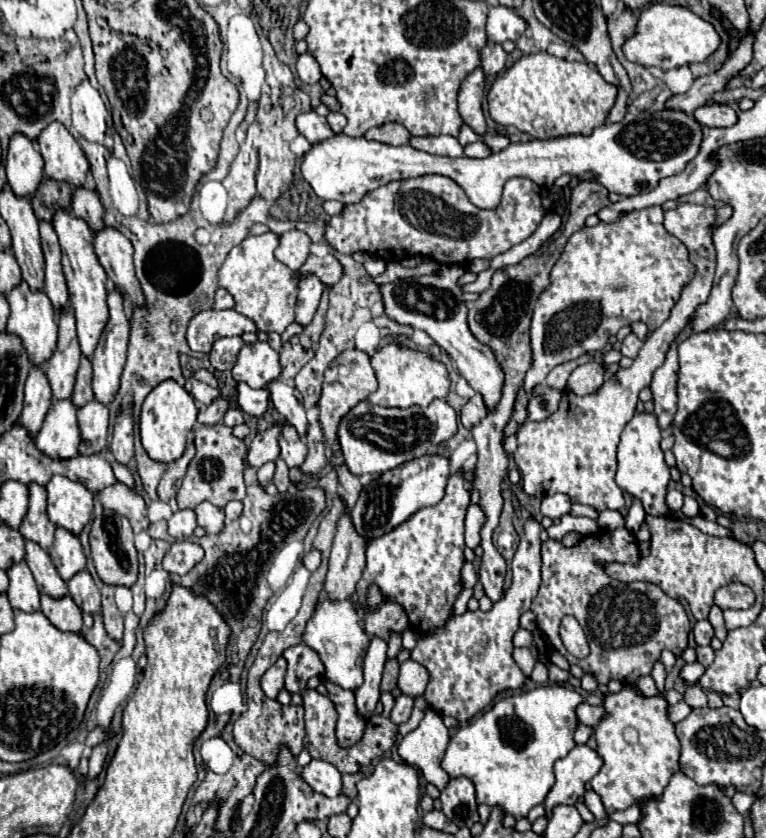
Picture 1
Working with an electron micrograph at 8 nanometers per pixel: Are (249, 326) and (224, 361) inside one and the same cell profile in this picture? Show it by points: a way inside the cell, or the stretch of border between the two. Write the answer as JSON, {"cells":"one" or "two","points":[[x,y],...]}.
{"cells":"two","points":[[207,357],[209,353],[212,352],[212,346],[214,345],[214,342],[216,342],[216,340],[225,337],[231,338],[232,336],[241,336]]}

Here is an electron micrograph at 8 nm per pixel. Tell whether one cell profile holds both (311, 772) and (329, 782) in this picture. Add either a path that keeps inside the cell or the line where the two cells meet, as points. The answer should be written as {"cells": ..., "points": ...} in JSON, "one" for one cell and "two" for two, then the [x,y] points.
{"cells":"one","points":[[320,767]]}

